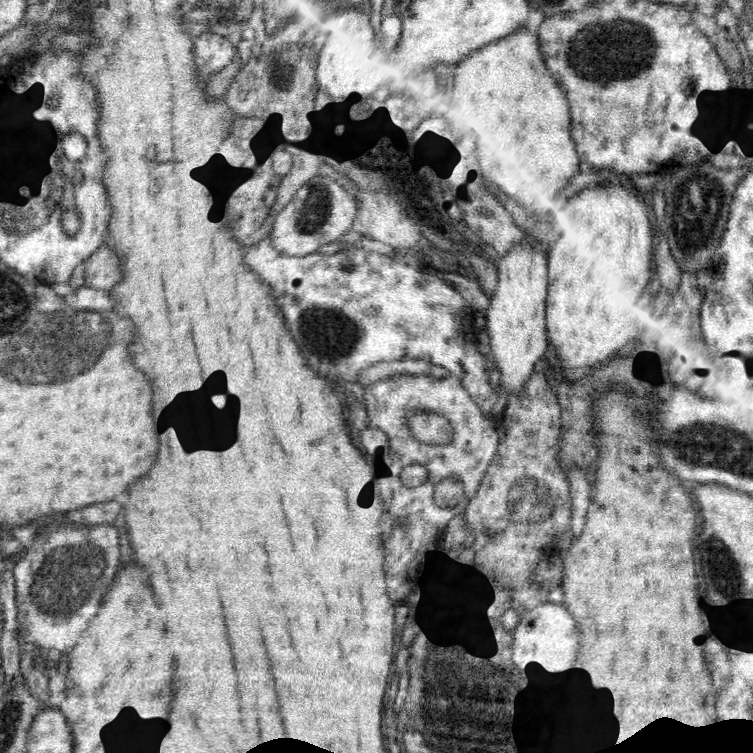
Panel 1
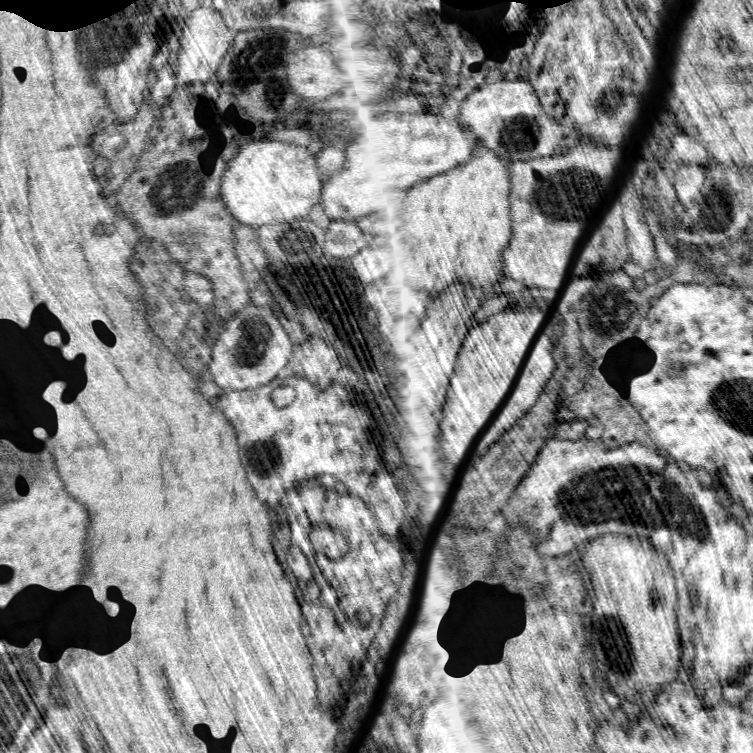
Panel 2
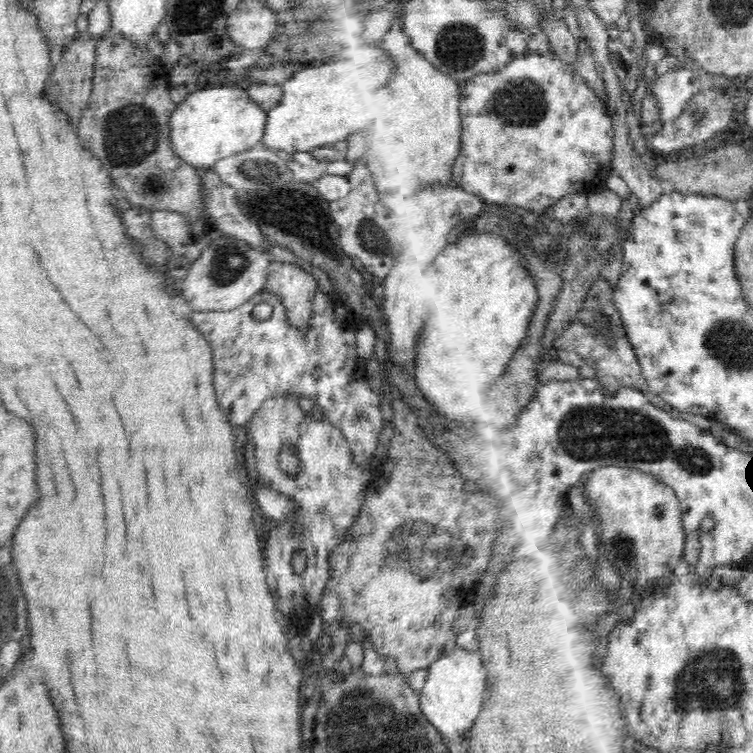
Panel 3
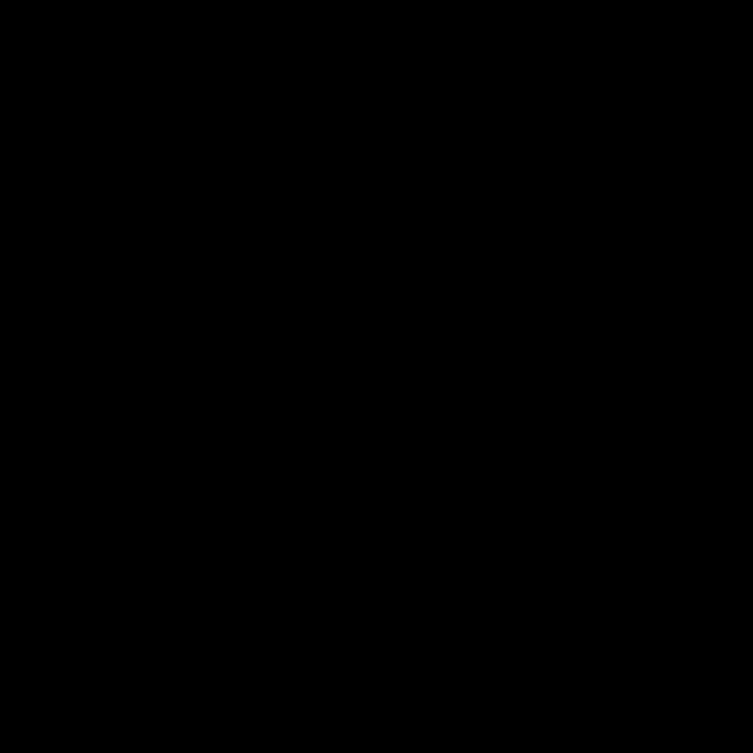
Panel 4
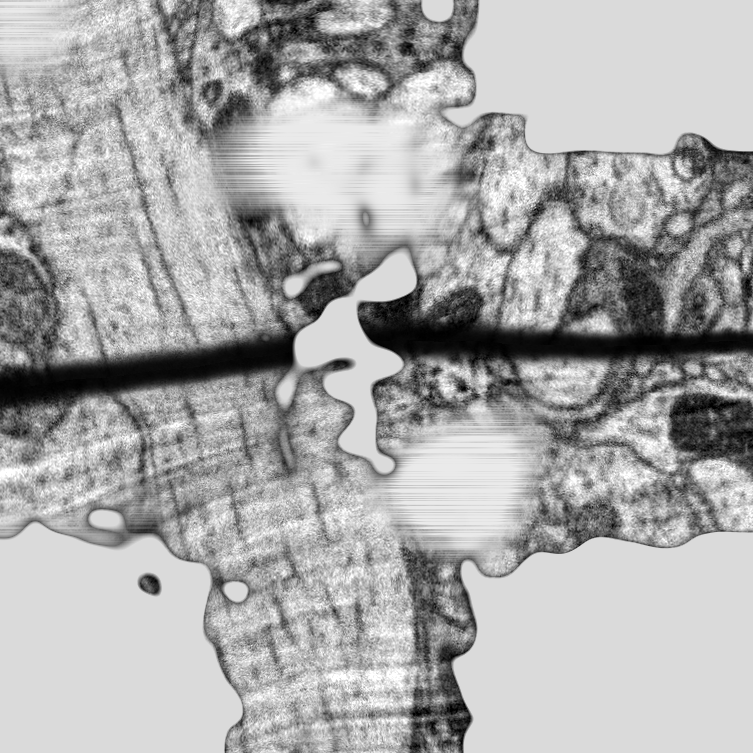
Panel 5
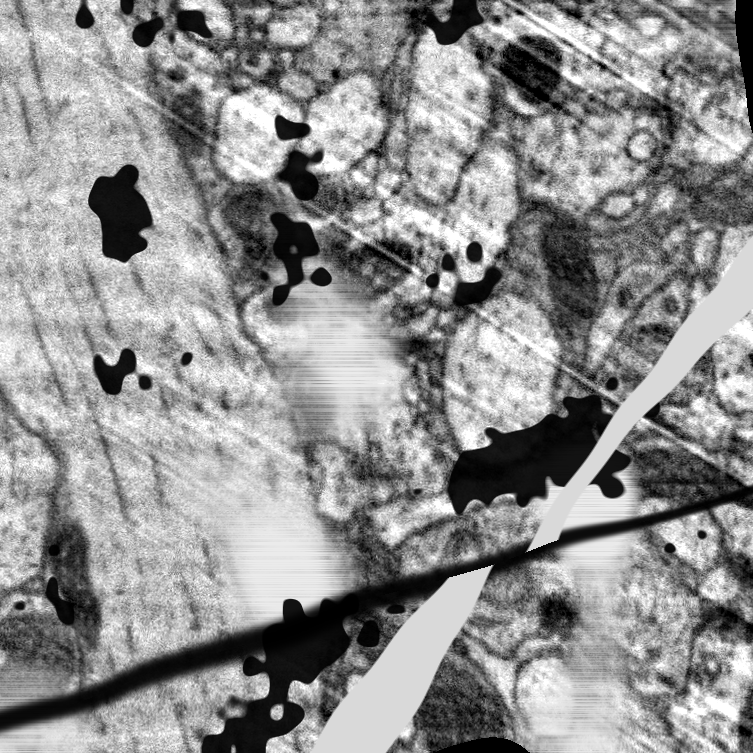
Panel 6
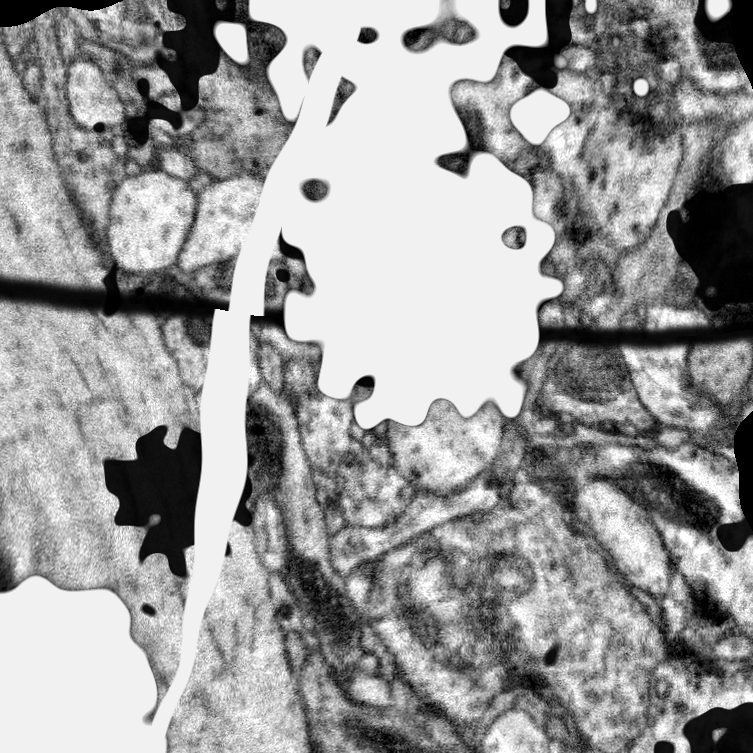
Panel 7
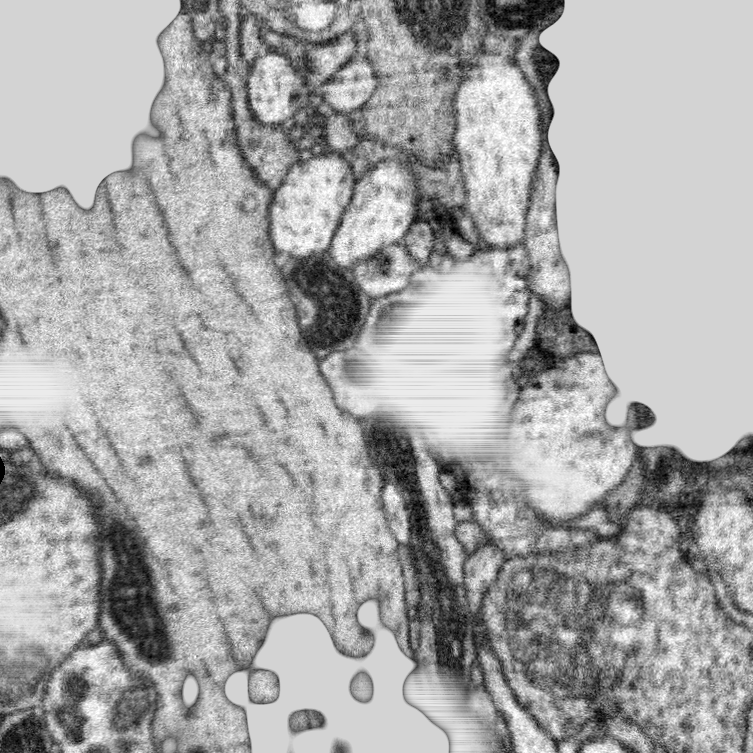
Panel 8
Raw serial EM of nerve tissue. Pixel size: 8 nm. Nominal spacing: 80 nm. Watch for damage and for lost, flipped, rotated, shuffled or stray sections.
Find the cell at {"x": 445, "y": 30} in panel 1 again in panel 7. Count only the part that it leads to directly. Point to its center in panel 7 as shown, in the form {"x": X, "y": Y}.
{"x": 237, "y": 214}

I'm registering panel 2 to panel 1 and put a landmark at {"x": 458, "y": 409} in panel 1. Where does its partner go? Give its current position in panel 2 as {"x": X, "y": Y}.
{"x": 360, "y": 526}

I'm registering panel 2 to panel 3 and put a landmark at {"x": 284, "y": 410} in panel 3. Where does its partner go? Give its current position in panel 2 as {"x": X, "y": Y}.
{"x": 313, "y": 491}

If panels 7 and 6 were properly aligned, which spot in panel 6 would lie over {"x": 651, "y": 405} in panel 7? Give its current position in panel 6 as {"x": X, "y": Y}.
{"x": 728, "y": 412}

